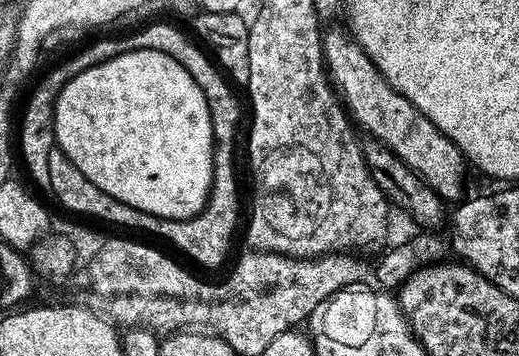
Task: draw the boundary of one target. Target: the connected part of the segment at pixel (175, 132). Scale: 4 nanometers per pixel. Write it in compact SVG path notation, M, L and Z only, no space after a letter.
M136 49L86 67L72 77L54 102L54 142L96 185L116 201L161 219L190 219L199 215L214 180L214 134L208 101L192 81L192 73L167 53Z

